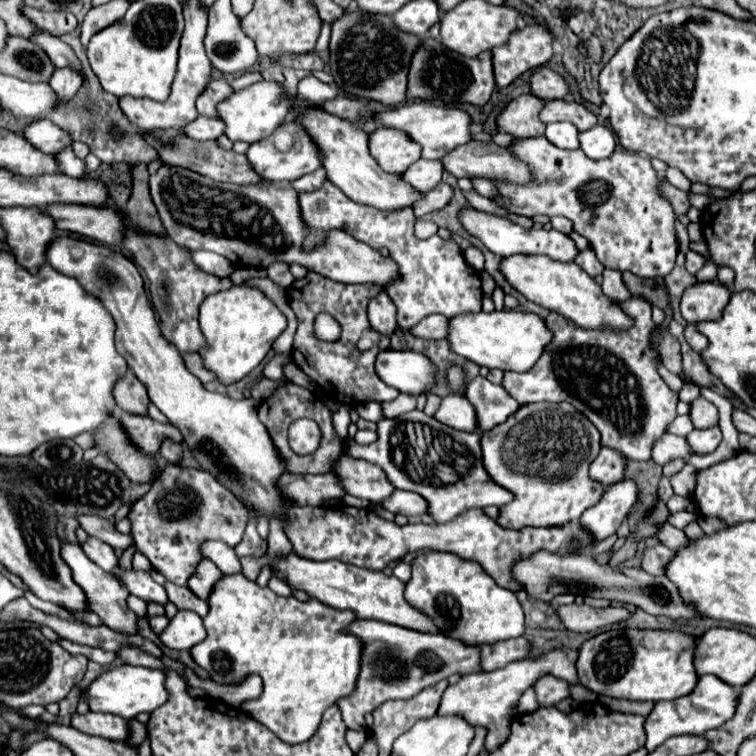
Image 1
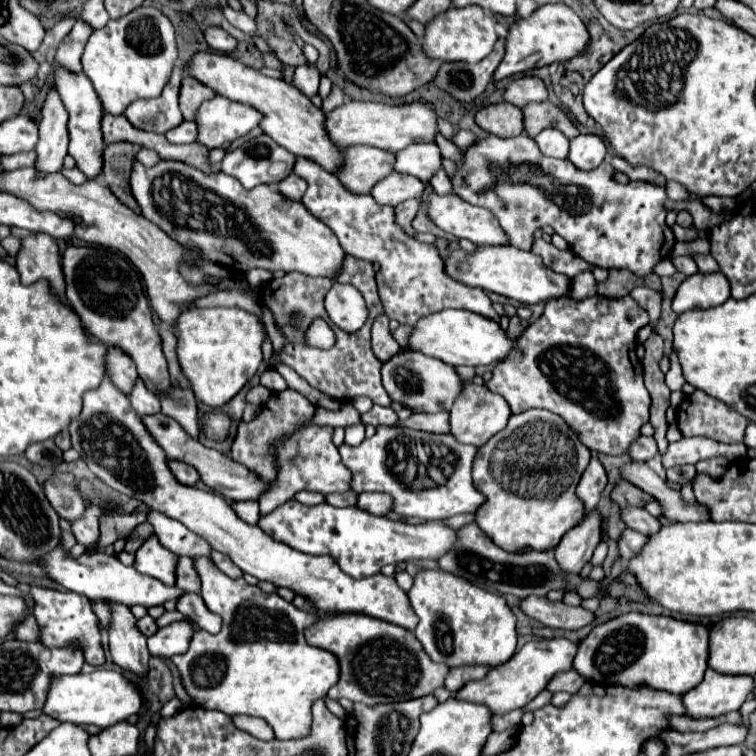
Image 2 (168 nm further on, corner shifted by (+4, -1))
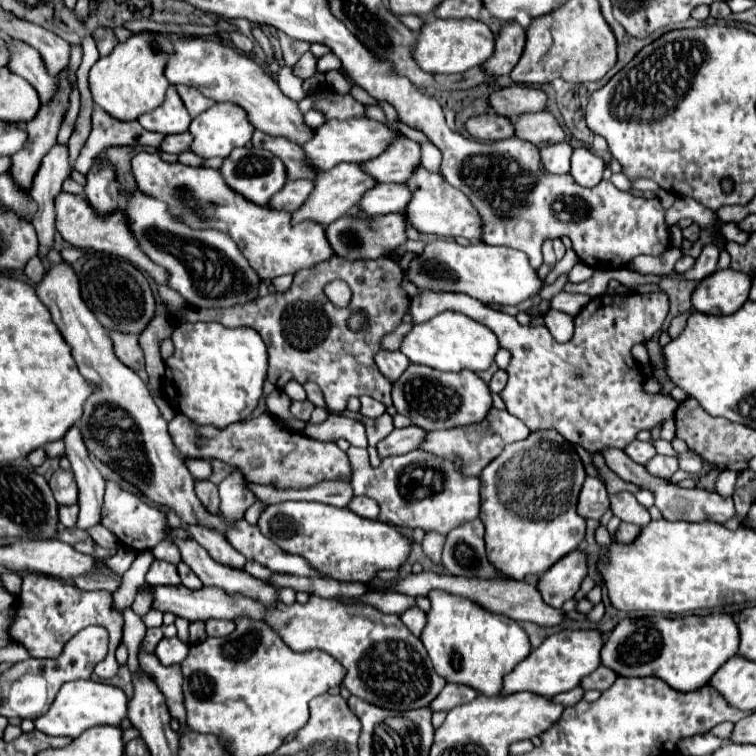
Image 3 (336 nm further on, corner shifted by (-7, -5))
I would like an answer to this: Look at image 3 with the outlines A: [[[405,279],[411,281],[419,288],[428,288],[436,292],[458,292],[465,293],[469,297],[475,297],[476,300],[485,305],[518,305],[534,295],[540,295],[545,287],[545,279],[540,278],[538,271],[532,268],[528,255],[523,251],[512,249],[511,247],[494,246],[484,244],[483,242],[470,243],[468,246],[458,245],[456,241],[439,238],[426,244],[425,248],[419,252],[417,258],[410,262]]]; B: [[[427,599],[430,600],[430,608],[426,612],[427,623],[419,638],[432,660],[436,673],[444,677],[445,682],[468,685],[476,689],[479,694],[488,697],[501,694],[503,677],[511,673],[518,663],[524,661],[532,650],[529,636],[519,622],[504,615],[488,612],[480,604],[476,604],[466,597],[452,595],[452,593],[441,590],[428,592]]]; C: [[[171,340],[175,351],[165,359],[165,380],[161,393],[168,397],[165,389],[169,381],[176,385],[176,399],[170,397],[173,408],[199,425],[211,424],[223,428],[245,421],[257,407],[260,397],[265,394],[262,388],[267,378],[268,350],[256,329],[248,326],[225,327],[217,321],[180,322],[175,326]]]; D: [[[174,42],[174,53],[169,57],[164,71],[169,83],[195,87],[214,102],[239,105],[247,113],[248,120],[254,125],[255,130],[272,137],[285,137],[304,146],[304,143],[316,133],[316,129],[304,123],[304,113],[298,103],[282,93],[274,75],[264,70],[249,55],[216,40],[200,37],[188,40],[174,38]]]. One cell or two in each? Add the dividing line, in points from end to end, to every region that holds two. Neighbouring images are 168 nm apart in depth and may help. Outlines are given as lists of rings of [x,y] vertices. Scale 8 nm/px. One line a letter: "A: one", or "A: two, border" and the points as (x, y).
A: one
B: one
C: one
D: one

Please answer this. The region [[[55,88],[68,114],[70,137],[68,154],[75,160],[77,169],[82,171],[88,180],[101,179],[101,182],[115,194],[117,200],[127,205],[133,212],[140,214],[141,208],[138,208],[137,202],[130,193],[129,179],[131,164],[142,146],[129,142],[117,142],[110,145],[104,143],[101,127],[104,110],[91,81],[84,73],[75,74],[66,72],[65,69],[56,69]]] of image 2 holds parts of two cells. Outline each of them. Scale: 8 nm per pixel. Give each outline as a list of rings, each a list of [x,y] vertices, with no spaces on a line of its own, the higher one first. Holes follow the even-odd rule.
[[[56,69],[55,88],[61,96],[62,105],[68,114],[68,132],[70,142],[68,154],[75,160],[77,169],[82,171],[88,180],[98,180],[102,176],[103,152],[106,146],[102,136],[101,120],[104,110],[101,101],[91,81],[84,73],[66,72],[65,69]]]
[[[117,142],[106,145],[103,152],[101,182],[115,194],[117,200],[127,205],[133,212],[140,214],[133,195],[130,193],[129,179],[131,164],[142,146],[136,143]]]

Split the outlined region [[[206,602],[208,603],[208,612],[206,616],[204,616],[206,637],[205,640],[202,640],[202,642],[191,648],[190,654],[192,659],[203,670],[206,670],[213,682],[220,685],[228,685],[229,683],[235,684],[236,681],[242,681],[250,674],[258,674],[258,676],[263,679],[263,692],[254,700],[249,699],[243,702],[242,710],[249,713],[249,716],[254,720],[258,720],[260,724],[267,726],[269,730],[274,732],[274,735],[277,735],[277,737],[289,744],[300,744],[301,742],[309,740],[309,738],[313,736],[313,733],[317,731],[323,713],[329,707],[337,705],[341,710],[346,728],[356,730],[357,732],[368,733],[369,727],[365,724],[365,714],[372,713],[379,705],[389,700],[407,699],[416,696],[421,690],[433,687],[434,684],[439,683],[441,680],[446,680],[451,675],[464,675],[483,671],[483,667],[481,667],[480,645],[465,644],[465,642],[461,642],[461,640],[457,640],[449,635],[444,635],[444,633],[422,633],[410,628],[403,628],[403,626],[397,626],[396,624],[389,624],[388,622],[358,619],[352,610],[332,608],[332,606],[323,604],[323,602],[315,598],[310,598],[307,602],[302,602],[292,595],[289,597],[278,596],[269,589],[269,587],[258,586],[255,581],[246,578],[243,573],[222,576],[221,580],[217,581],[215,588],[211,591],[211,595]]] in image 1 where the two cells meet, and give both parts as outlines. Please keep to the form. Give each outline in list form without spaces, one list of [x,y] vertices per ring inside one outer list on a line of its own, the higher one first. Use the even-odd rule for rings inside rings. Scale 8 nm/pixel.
[[[243,573],[222,576],[206,602],[206,637],[191,648],[192,659],[220,685],[235,684],[250,674],[258,674],[263,679],[263,692],[254,700],[243,702],[242,710],[284,742],[300,744],[309,740],[317,731],[325,710],[355,690],[361,673],[363,642],[346,631],[358,619],[352,610],[332,608],[315,598],[302,602],[292,595],[278,596],[269,587],[258,586]]]
[[[357,619],[346,628],[347,632],[363,642],[361,673],[355,690],[349,697],[339,700],[346,728],[368,733],[365,714],[372,713],[379,705],[389,700],[407,699],[421,690],[433,687],[441,680],[455,674],[470,674],[483,671],[480,645],[470,645],[449,635],[417,632],[396,624],[378,620]]]

